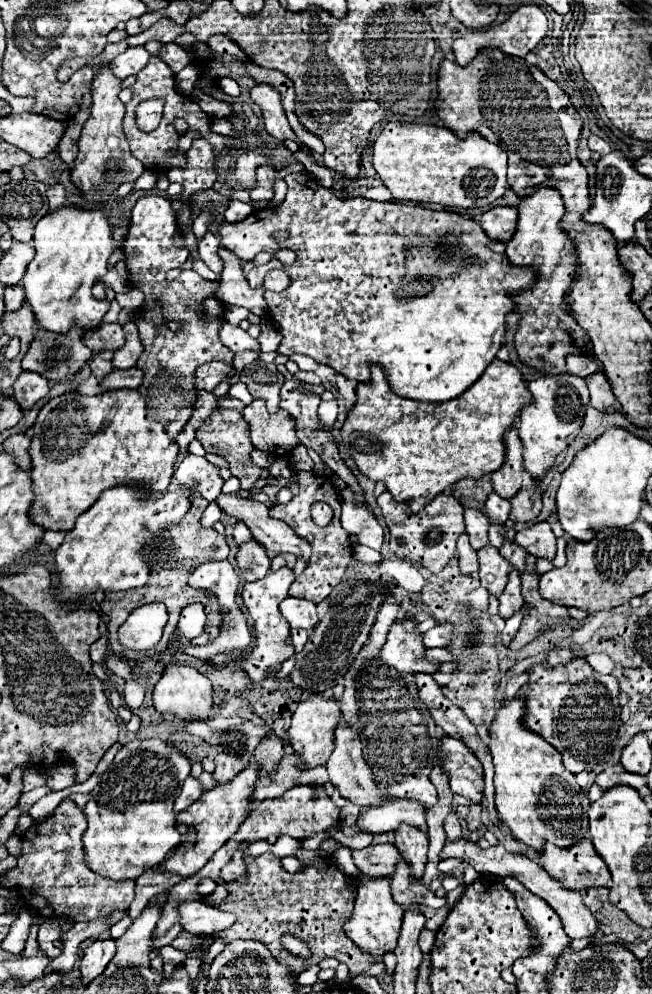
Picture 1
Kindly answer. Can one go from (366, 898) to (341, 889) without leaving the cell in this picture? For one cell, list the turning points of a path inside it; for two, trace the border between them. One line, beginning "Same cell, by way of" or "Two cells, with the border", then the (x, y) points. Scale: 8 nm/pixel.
Two cells, with the border (360, 880), (359, 886), (357, 887), (356, 892), (354, 892), (352, 915), (349, 915), (349, 921), (344, 923), (344, 932), (346, 933)

